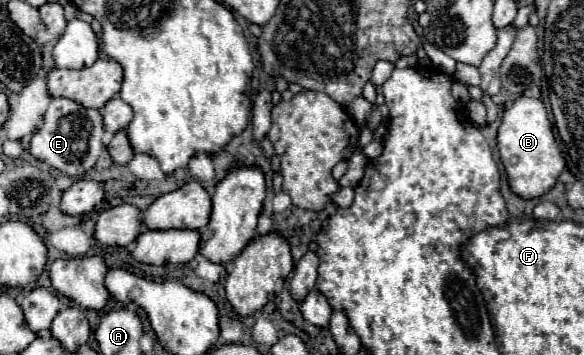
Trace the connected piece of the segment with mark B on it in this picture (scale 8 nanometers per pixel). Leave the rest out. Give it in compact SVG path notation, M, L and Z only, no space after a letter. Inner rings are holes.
M522 95L504 111L502 125L498 129L498 151L508 175L510 189L524 199L536 199L548 193L554 187L558 175L564 171L564 159L554 139L552 123L540 99Z

